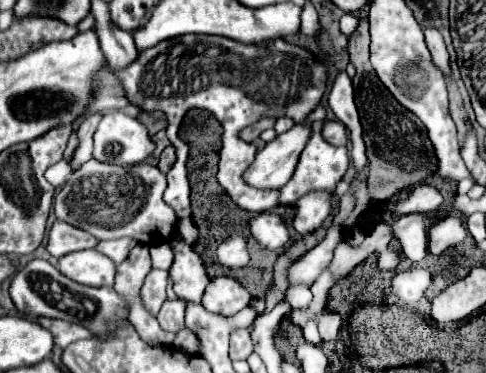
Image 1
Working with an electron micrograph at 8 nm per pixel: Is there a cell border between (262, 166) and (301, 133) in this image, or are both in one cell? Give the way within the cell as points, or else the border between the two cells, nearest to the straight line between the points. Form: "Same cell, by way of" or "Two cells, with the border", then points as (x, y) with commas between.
Same cell, by way of (281, 153)

